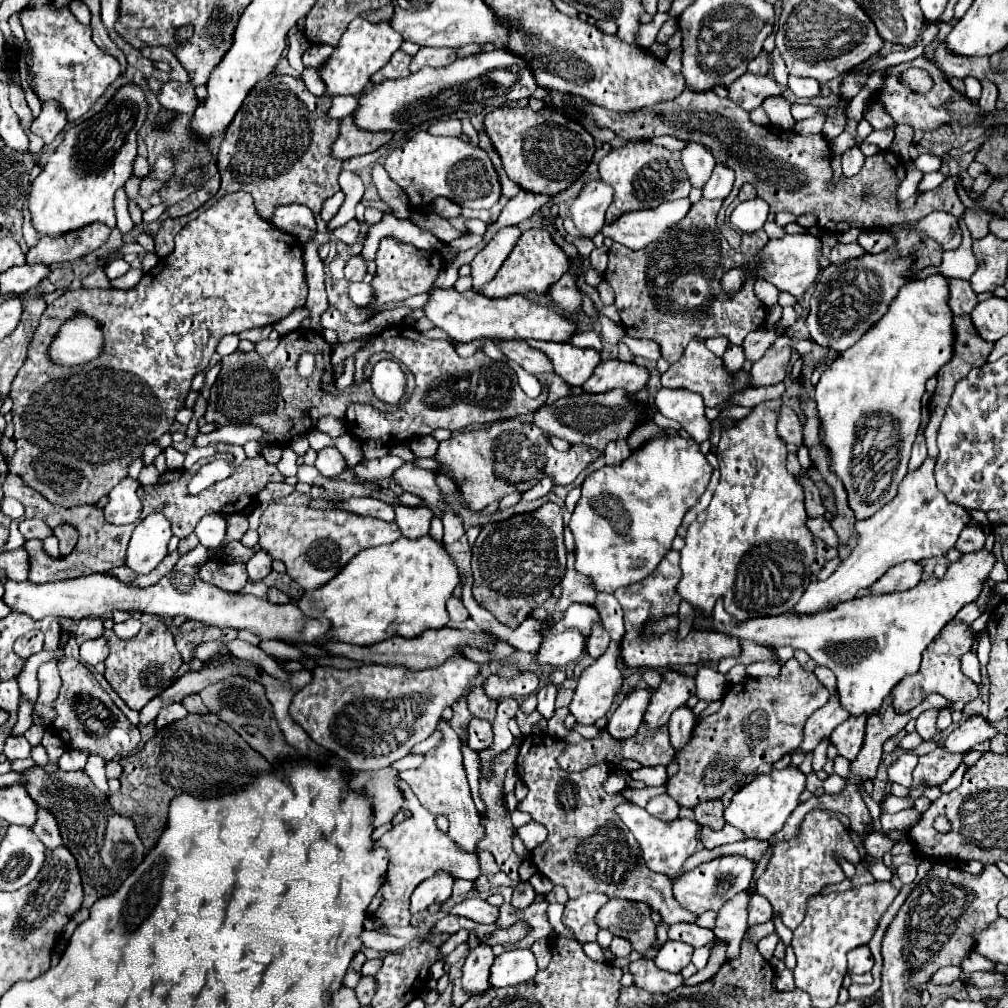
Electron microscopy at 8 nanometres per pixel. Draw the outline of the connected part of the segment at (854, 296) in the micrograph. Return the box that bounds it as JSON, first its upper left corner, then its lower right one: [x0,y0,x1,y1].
[806,231,942,353]

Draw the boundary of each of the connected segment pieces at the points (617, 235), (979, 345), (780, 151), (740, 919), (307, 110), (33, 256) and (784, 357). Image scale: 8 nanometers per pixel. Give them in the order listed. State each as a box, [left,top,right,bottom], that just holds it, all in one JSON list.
[[602,198,690,249],[924,315,994,459],[550,89,964,231],[714,891,752,959],[214,75,342,221],[26,223,110,263],[750,335,794,387]]

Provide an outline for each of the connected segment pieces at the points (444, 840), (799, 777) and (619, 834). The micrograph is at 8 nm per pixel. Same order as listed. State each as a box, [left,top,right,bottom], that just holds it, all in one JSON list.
[[374,781,480,927],[724,765,806,841],[518,735,698,925]]

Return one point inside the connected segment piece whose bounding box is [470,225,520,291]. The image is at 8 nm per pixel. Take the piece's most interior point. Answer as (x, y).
(486, 264)

